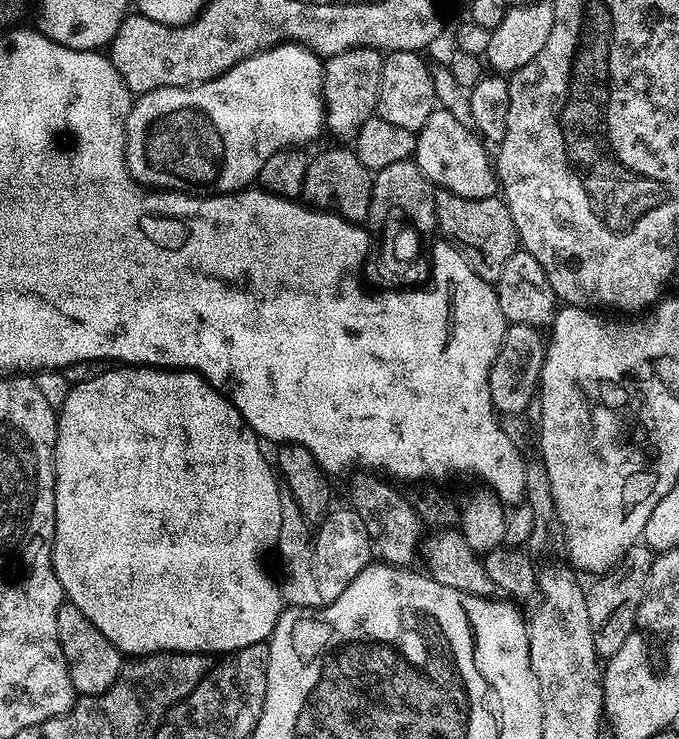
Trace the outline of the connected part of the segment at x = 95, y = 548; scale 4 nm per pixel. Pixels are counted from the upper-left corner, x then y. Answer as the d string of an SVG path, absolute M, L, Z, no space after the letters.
M112 366L106 374L101 374L98 378L91 379L90 382L82 382L69 387L68 398L58 410L56 422L56 497L54 498L54 506L56 507L56 543L54 545L56 573L60 579L60 585L64 588L65 597L71 604L78 606L78 610L82 610L82 614L86 614L86 618L90 618L90 622L94 622L94 626L98 626L98 630L102 630L102 634L106 634L106 638L110 638L110 642L125 657L149 656L155 652L203 652L205 654L220 652L219 654L231 654L241 652L246 646L265 643L272 637L272 631L282 611L282 597L279 583L273 577L271 580L267 570L264 569L264 555L275 549L278 530L282 526L282 502L280 501L282 484L270 460L270 465L268 465L268 460L264 457L264 452L260 447L262 447L260 437L245 422L240 411L228 401L227 396L223 396L213 384L208 383L197 372L169 370L167 368L145 368L143 366Z

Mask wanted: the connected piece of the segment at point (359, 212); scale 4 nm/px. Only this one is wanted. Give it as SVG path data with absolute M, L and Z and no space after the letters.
M351 147L328 148L325 152L320 152L317 156L313 155L309 159L302 196L317 210L335 212L343 220L363 225L369 219L372 177L373 173L359 161Z

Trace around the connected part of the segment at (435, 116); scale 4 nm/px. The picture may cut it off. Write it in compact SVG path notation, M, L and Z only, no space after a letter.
M437 107L430 118L426 118L420 131L415 133L415 138L415 162L425 178L437 189L453 192L462 198L490 198L497 195L494 160L486 150L485 141L469 125L458 122L454 114Z

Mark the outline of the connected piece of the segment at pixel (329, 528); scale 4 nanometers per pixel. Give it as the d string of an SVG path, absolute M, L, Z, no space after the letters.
M348 506L340 510L333 509L320 522L314 534L313 552L314 578L317 579L322 605L334 602L374 558L372 539L365 522L355 509Z

